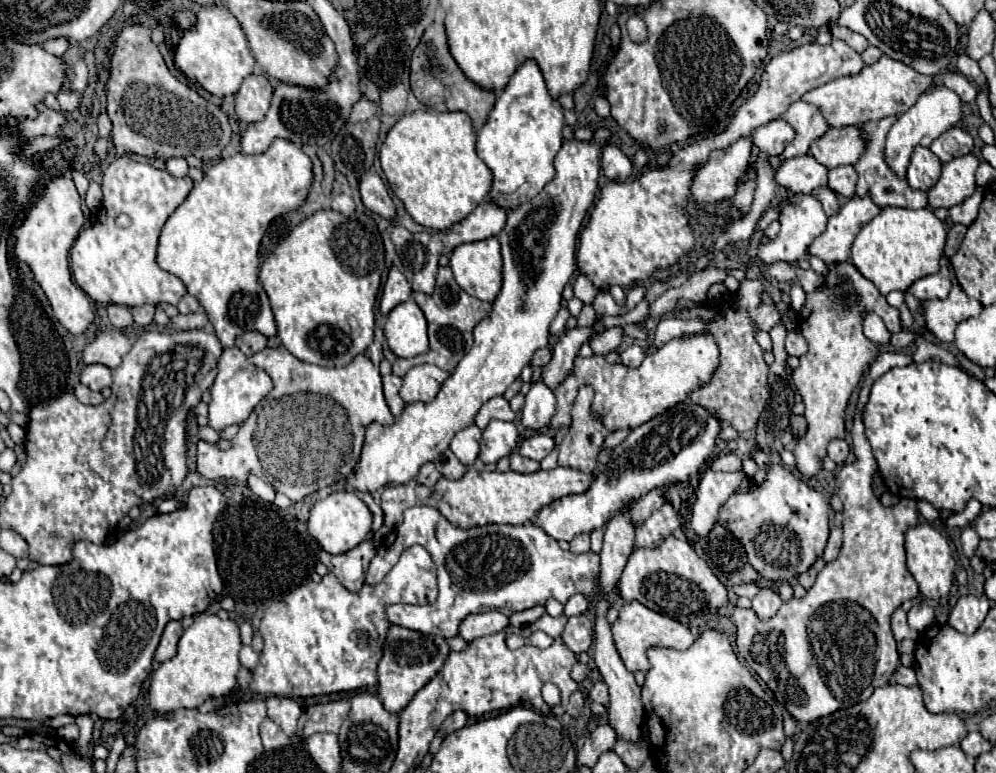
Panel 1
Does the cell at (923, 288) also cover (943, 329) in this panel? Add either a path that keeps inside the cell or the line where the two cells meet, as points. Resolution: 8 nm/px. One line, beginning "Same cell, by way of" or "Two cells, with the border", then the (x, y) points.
Two cells, with the border (922, 305), (929, 300), (946, 299), (946, 297), (948, 297), (948, 295), (950, 294), (951, 288), (953, 286)

